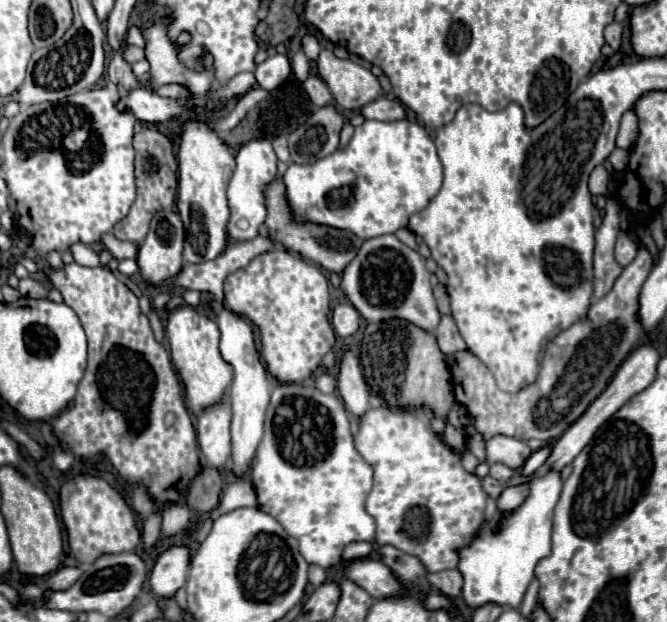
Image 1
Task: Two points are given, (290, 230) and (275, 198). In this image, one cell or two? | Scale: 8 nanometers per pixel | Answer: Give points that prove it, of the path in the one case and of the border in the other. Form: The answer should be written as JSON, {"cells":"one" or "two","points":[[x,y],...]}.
{"cells":"one","points":[[277,217]]}

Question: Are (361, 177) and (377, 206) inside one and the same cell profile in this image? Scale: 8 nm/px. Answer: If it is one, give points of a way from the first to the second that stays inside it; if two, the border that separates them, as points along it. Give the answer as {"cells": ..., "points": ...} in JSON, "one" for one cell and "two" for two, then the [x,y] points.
{"cells":"one","points":[[370,191]]}

